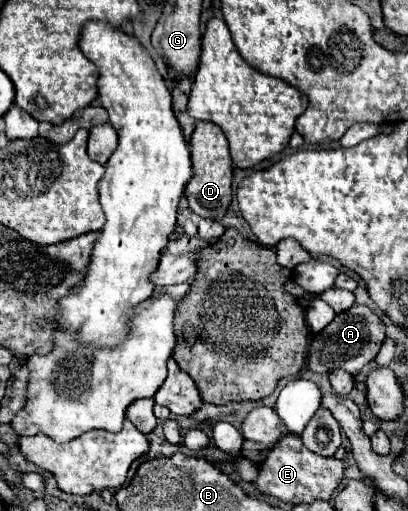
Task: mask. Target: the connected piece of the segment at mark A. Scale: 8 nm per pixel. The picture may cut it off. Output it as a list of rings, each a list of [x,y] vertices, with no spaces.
[[[355,304],[353,308],[337,314],[335,320],[321,334],[313,336],[313,340],[309,344],[307,366],[313,372],[321,372],[321,358],[325,358],[325,370],[327,372],[343,368],[349,374],[357,374],[365,364],[369,364],[377,356],[383,338],[385,338],[383,320],[371,308]]]

